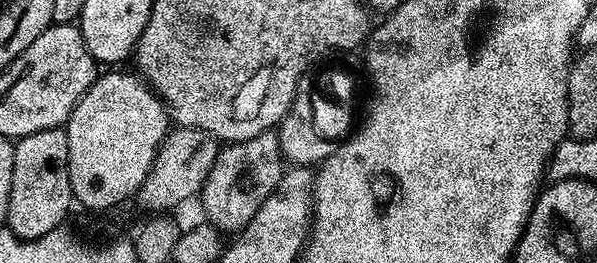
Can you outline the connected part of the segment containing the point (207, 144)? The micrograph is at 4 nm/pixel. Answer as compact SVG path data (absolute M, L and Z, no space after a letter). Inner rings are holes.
M187 126L171 129L154 157L154 167L138 190L136 202L146 210L154 210L150 212L170 212L173 206L182 206L189 198L197 199L216 164L219 149L218 139L208 132Z

